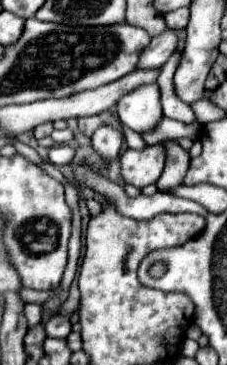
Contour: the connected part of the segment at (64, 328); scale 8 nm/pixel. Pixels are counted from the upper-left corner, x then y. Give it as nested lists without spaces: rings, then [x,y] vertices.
[[[53,316],[47,324],[45,324],[45,334],[49,338],[67,338],[71,332],[71,322],[65,316]]]

